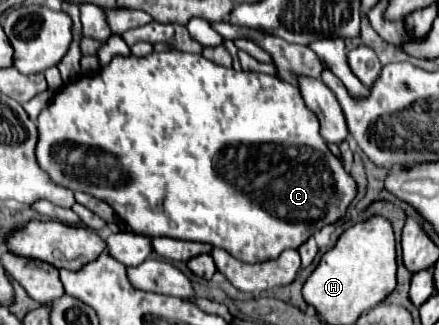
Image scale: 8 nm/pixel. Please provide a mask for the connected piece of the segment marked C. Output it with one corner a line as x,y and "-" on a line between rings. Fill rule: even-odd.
153,51
149,57
133,57
133,55
117,55
111,59
109,65
99,69
93,75
83,75
77,81
65,85
57,95
55,103
41,111
37,119
39,141
37,141
37,163
41,169
53,179
53,183
71,189
89,193
105,203
109,203
115,213
135,231
147,237
173,237
185,241
201,241
211,243
213,247
223,247
233,253
237,259
245,263
261,263
269,259
277,259
285,249
297,249
303,245
317,229
339,221
345,215
345,209
353,201
357,193
357,185
351,175
343,169
341,161
327,149
323,137
319,135
319,121
315,113
311,113
299,93
297,87
281,81
275,75
265,73
249,73
249,71
235,71
213,61
181,53
181,51
167,51
157,53

